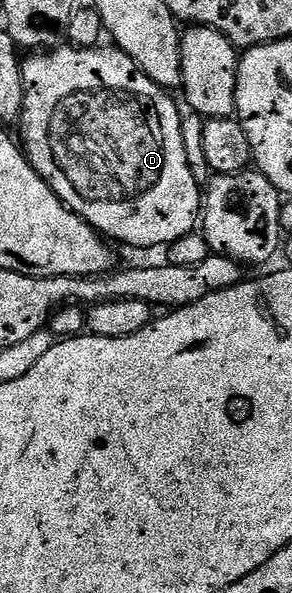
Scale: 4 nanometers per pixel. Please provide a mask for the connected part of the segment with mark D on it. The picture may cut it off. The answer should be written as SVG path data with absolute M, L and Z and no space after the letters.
M60 46L46 54L31 54L22 61L23 66L23 113L19 115L17 129L23 135L21 147L27 161L37 170L39 177L58 194L59 199L86 222L96 232L104 237L112 236L131 248L159 248L177 242L177 238L187 236L196 231L201 220L201 185L193 178L193 170L185 158L185 142L181 138L183 116L175 105L170 91L160 88L125 54L114 46L96 46L93 48L76 48L74 46Z

